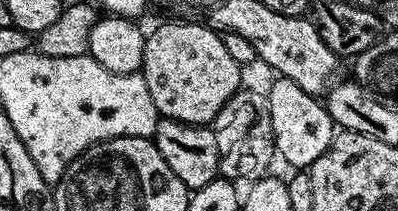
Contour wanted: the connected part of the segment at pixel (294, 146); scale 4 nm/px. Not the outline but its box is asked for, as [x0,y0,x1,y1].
[267,76,336,168]

